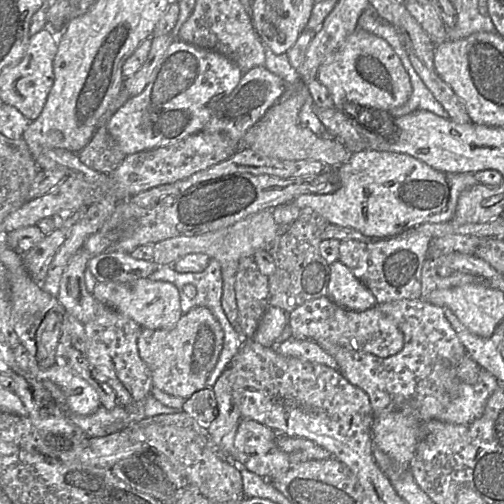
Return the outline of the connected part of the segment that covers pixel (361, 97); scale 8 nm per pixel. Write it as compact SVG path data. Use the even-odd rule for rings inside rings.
M357 28L346 40L345 42L319 67L317 73L317 79L329 90L334 107L343 110L344 105L346 103L352 102L358 105L361 105L366 108L374 108L382 111L390 111L391 109L398 108L405 104L412 93L412 86L410 82L410 77L403 67L400 58L395 53L393 48L389 45L389 43L374 34L366 32L360 28Z

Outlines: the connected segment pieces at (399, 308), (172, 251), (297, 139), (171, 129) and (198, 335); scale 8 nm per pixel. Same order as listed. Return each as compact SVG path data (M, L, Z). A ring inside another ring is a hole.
M422 297L377 303L375 306L397 326L403 335L403 346L398 353L380 357L367 352L354 351L326 340L317 343L337 361L338 370L348 382L368 395L374 416L404 409L413 410L425 421L437 419L452 424L467 424L479 418L485 410L488 398L497 388L498 380L484 369L480 369L477 380L473 384L464 383L458 378L456 367L467 353L445 318L444 308L433 305Z
M268 208L249 215L246 218L225 228L196 236L177 236L154 244L152 262L163 266L172 266L177 260L191 253L204 253L210 259L214 258L221 264L223 280L222 308L229 322L240 331L240 317L235 295L235 278L238 264L243 257L253 257L260 249L270 249L280 232L280 226L275 222L273 209Z
M305 88L297 90L284 102L277 102L245 136L245 147L258 154L280 160L317 160L329 168L336 168L349 159L350 153L339 141L319 136L303 126L299 113L308 98Z
M176 39L142 92L118 108L105 127L125 155L177 143L204 128L215 106L237 87L242 75L225 56Z
M197 306L181 316L170 330L143 328L138 350L152 374L153 387L183 399L207 386L207 379L223 347L224 332L206 307Z

